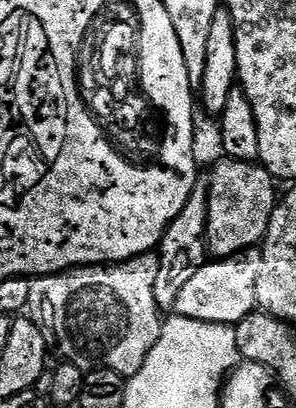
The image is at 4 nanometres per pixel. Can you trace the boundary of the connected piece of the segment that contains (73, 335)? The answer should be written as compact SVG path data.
M150 250L145 255L136 255L133 259L126 259L122 263L110 263L107 265L93 265L91 267L73 267L71 271L61 271L54 275L42 275L32 279L30 289L30 301L26 308L34 326L42 333L45 348L54 350L60 354L59 358L65 363L72 363L81 371L113 371L119 375L130 377L138 373L138 369L144 364L144 359L150 353L150 349L156 344L156 338L160 336L162 312L156 306L154 297L154 281L158 281L158 269L160 268L160 256L155 250Z

